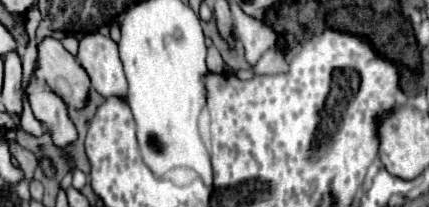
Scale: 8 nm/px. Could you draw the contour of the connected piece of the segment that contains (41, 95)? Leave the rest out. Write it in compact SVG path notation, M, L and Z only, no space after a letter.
M31 81L25 87L27 101L33 109L33 115L51 127L51 135L55 145L67 145L77 139L77 131L67 115L67 105L61 97L57 97L49 87Z

